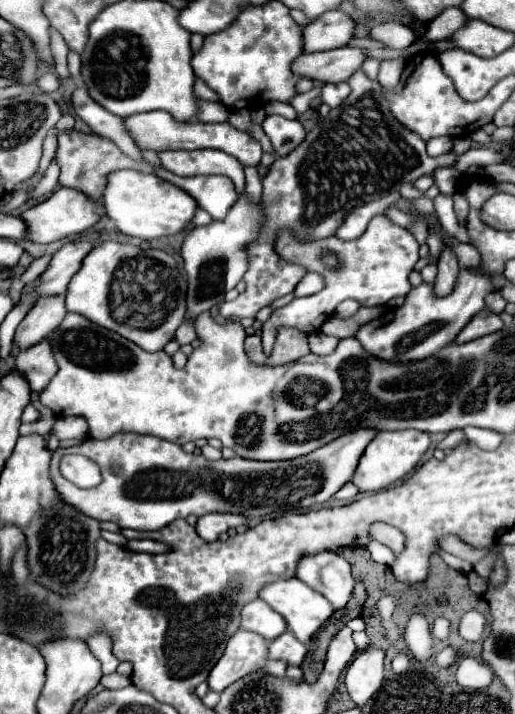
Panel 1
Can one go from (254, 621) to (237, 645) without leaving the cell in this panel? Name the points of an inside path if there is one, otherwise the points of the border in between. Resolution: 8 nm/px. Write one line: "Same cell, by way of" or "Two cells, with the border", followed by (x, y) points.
Two cells, with the border (241, 629), (261, 634), (270, 642)

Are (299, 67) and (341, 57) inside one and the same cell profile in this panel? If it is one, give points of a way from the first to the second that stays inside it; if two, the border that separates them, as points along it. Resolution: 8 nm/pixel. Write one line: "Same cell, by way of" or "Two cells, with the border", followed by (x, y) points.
Same cell, by way of (321, 62)

